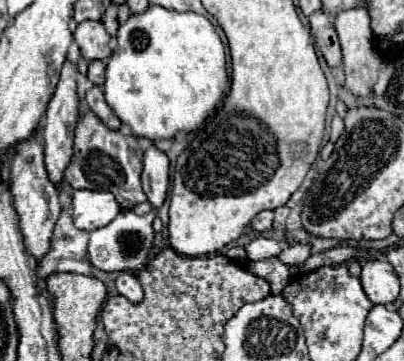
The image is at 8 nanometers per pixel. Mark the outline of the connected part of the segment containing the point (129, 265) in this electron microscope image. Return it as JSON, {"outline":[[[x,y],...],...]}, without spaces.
{"outline":[[[121,211],[109,225],[91,231],[89,239],[89,261],[109,273],[119,273],[119,271],[129,271],[137,275],[137,271],[149,261],[151,245],[153,245],[153,221],[155,213],[147,215],[135,215],[133,211]]]}

